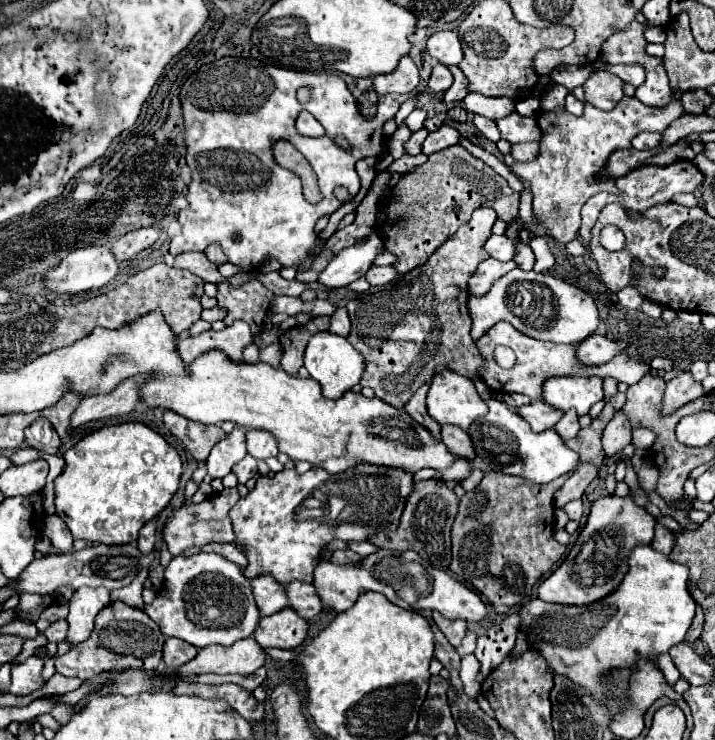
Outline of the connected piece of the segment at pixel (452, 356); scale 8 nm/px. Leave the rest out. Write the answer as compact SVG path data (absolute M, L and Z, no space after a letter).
M476 208L472 218L464 226L460 226L460 230L452 234L448 242L440 246L424 266L416 268L416 272L408 272L402 276L400 282L386 286L374 294L364 294L346 304L352 320L352 332L348 340L356 350L364 354L366 360L366 372L360 384L372 388L380 400L402 410L404 404L412 398L412 394L432 378L438 364L446 364L468 378L478 376L482 358L470 336L472 320L468 314L468 278L476 272L480 262L490 258L484 250L484 242L488 240L488 236L492 236L492 226L496 220L498 216L492 208Z

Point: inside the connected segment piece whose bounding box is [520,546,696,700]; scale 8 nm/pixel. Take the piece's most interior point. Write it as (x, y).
(651, 611)

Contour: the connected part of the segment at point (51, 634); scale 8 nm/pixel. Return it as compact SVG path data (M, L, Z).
M66 618L52 622L52 624L44 630L48 642L56 642L56 644L66 638L66 632L68 632L68 622L66 622Z

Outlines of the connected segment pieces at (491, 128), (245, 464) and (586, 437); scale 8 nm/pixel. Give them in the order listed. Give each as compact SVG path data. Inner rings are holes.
M474 116L474 126L492 142L498 142L500 140L500 130L496 126L496 122L492 120L486 120L484 116Z
M246 456L246 458L244 458L244 460L240 460L238 464L234 464L232 472L236 474L238 482L240 482L240 484L244 484L246 480L250 480L250 478L254 478L254 476L258 474L256 458L252 458L252 456Z
M606 404L604 410L600 412L600 416L596 420L592 420L592 424L588 428L582 428L576 438L566 440L566 446L580 454L580 462L592 462L596 466L602 466L604 450L602 450L600 438L602 438L606 424L612 420L614 414L616 414L614 408L610 404Z

